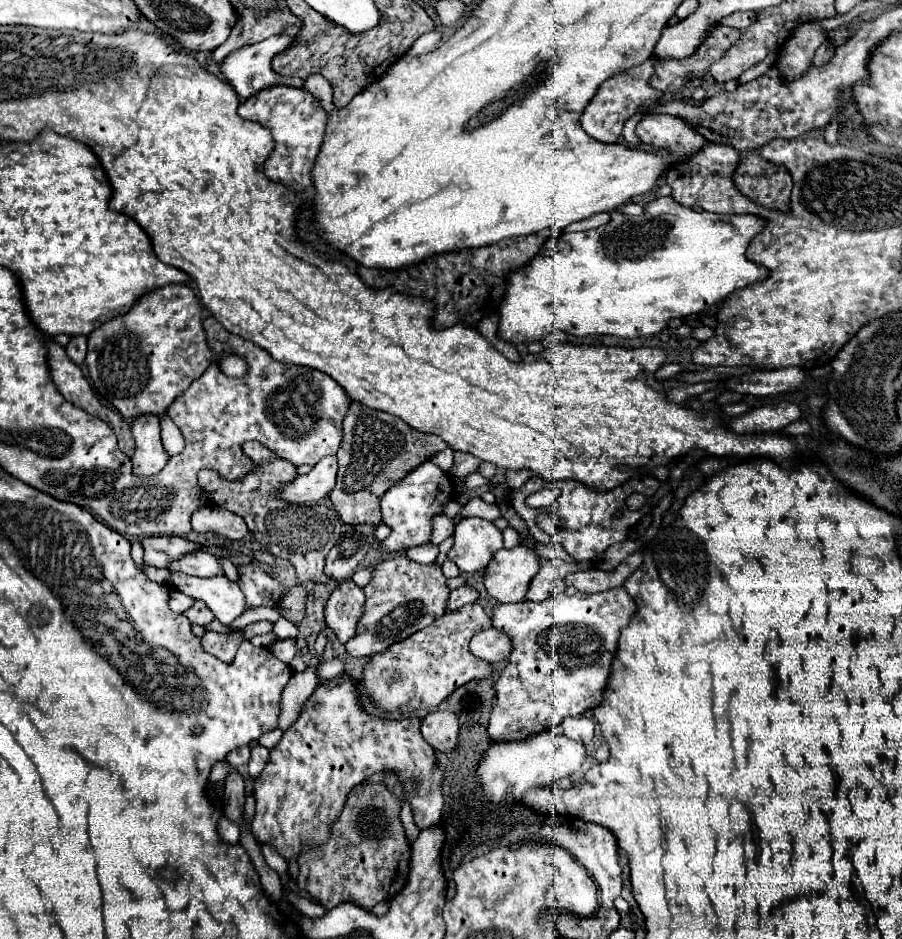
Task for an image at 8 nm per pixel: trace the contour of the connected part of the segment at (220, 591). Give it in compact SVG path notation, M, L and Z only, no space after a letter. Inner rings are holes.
M181 572L173 574L173 586L193 600L203 600L215 618L223 624L231 624L245 612L245 596L235 582L227 576L197 578Z

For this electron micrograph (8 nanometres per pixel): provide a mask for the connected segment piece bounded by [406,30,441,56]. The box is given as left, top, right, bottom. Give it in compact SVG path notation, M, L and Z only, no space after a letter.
M437 30L423 34L415 44L406 52L407 56L419 56L437 49L441 42L441 34Z

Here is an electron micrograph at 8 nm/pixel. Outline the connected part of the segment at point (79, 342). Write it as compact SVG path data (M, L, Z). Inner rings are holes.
M71 336L69 344L65 346L69 358L75 362L75 364L83 364L85 360L85 352L87 352L87 338L85 336Z

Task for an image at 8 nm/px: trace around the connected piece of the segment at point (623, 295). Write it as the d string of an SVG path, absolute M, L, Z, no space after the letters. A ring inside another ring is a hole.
M657 198L645 214L633 218L619 210L599 228L561 234L547 240L541 252L505 282L505 300L499 308L499 338L505 342L531 344L543 340L553 330L573 336L619 336L641 338L661 332L671 318L683 318L719 304L731 292L763 280L765 268L749 262L745 250L753 236L761 232L763 220L757 216L723 216L695 212L677 204L673 198Z

